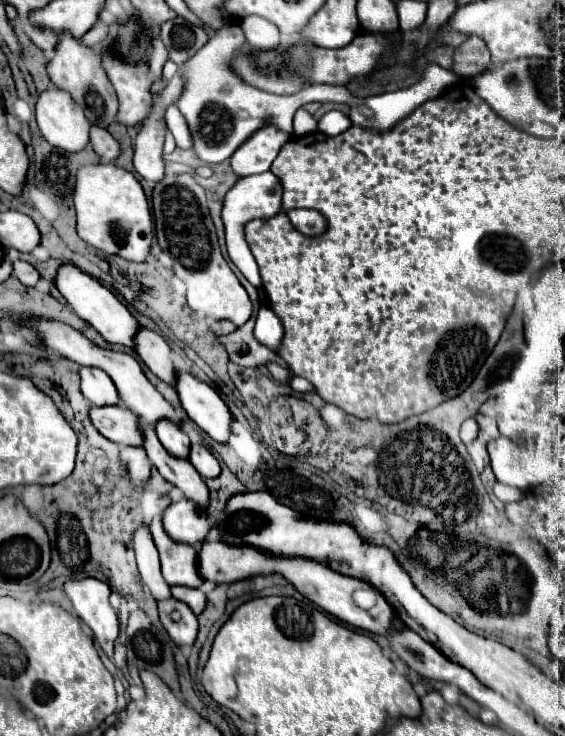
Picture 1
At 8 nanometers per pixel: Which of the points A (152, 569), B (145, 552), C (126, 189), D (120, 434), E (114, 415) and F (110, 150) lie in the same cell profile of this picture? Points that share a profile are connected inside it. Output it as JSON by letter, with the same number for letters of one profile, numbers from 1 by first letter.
{"A":1,"B":1,"C":2,"D":3,"E":3,"F":4}

